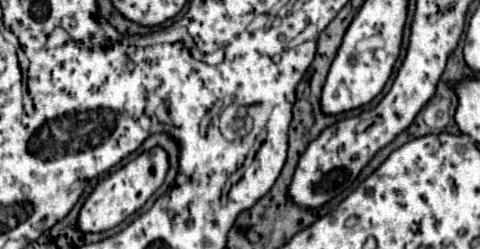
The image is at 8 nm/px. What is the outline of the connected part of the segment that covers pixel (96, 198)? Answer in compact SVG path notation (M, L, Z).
M153 147L149 151L143 151L137 159L129 161L119 171L105 177L89 195L85 201L81 213L79 213L79 229L81 231L107 231L125 221L129 215L133 215L139 207L145 205L145 201L159 189L159 185L165 181L165 175L169 171L169 155L163 147Z

